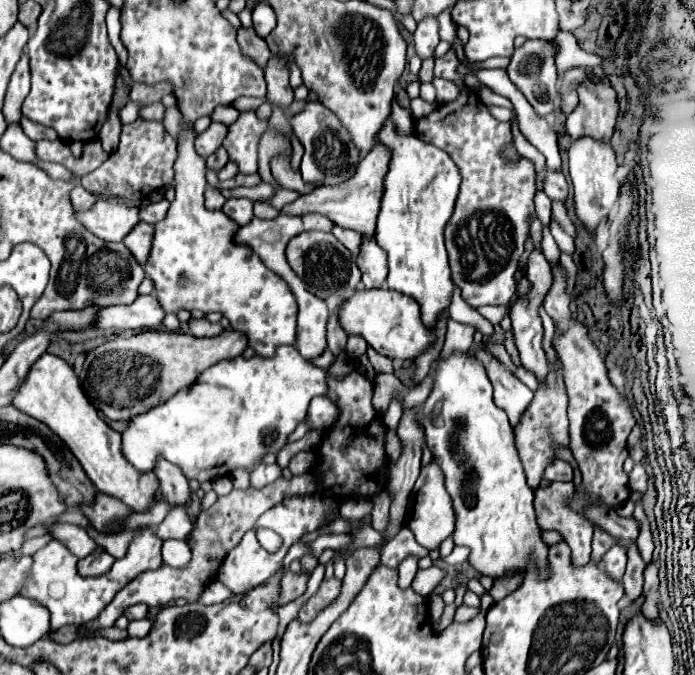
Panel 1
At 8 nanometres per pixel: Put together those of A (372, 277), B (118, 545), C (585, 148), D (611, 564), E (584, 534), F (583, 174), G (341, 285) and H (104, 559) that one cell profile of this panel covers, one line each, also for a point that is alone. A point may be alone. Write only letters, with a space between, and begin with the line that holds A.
A
B
C F
D
E
G
H

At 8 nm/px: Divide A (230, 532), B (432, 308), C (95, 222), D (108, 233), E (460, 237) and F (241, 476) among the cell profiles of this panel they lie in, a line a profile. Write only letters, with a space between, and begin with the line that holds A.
A
B
C D
E
F

